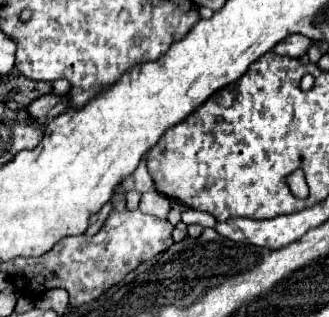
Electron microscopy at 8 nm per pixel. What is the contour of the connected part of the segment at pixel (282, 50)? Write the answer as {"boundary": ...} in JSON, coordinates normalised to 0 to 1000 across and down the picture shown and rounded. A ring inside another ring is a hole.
{"boundary":[[[894,107],[894,114],[875,114],[869,126],[857,126],[857,132],[833,151],[833,164],[839,164],[839,170],[875,170],[875,177],[912,183],[918,170],[930,170],[930,158],[942,151],[942,139],[948,139],[948,132],[942,132],[936,120]]]}

